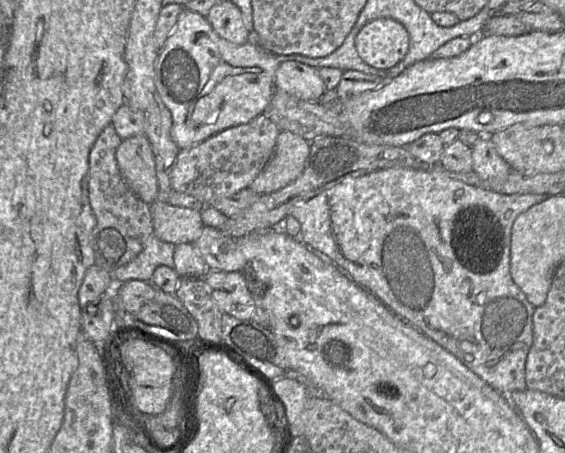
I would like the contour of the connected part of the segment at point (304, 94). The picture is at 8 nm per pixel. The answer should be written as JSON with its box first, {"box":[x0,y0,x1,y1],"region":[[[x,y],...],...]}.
{"box":[275,61,326,101],"region":[[[296,61],[282,62],[276,70],[275,89],[299,100],[319,101],[326,89],[318,70]]]}

